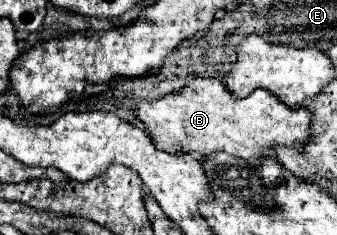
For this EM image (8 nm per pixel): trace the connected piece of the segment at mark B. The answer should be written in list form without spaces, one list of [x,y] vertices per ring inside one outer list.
[[[195,78],[179,92],[167,94],[155,102],[141,102],[135,112],[159,150],[169,154],[193,154],[195,158],[223,150],[249,164],[259,164],[261,156],[275,144],[301,148],[311,130],[311,112],[305,108],[287,108],[271,96],[271,92],[261,88],[237,100],[217,78]]]

